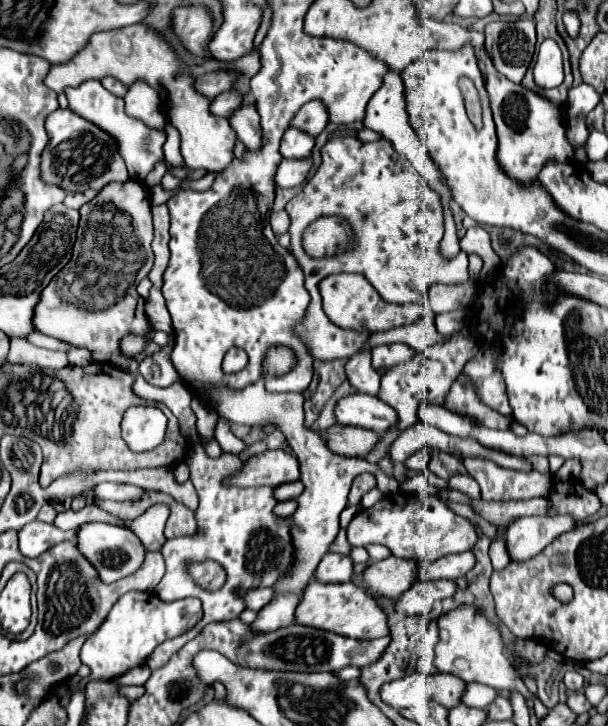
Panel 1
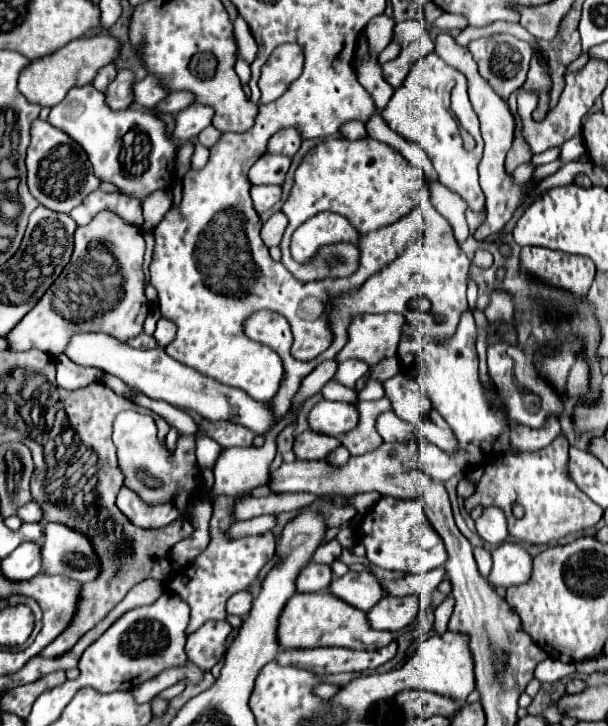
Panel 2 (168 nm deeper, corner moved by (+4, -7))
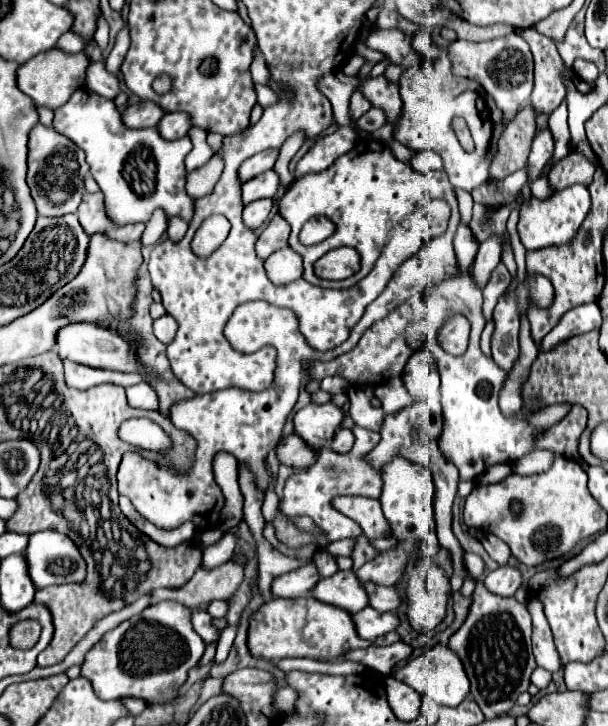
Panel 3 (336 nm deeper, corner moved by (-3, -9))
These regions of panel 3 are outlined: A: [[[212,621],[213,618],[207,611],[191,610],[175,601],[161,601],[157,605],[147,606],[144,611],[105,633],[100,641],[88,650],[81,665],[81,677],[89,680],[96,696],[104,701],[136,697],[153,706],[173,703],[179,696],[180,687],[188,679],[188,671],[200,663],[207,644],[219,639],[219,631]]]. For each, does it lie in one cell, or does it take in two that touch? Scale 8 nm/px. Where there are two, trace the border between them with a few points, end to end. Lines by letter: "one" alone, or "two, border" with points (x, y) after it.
A: two, border (192, 610), (190, 621), (193, 630), (206, 644)

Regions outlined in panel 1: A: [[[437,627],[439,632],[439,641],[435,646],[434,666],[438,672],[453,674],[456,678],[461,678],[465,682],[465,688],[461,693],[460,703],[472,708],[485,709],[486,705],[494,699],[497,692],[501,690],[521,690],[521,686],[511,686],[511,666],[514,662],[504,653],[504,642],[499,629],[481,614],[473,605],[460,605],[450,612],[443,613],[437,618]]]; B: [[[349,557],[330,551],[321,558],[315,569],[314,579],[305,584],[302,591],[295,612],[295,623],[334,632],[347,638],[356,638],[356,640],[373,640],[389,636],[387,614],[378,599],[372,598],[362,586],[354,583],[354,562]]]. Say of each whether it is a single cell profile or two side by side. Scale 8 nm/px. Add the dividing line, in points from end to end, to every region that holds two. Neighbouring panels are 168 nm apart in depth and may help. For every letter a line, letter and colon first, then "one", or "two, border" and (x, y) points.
A: two, border (466, 683), (480, 682), (495, 689)
B: two, border (313, 579), (320, 582), (352, 580)

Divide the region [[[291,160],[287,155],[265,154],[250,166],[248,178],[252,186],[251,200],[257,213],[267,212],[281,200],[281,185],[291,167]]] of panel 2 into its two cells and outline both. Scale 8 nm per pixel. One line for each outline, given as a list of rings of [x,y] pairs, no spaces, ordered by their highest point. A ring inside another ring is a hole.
[[[265,154],[250,166],[248,178],[251,186],[282,185],[291,167],[292,158],[287,155]]]
[[[256,185],[250,191],[253,208],[257,213],[263,214],[271,209],[283,194],[281,185]]]

